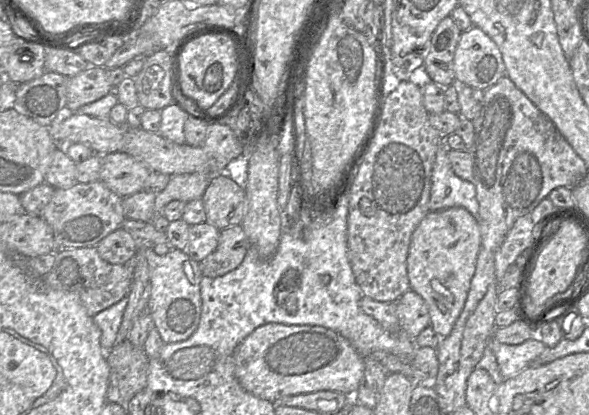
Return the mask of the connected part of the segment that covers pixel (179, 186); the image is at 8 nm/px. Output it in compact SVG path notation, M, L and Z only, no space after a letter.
M183 173L170 175L166 187L156 194L154 216L172 200L189 202L201 199L211 179L212 173Z

